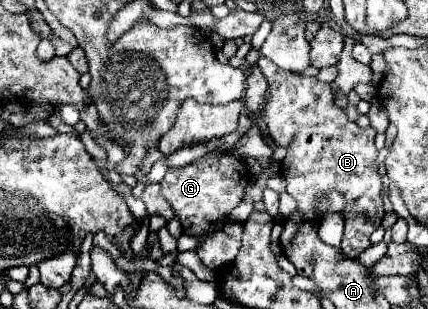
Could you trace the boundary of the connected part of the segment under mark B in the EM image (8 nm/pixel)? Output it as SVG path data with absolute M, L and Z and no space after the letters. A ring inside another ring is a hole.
M263 55L257 61L269 83L269 95L265 103L265 125L273 141L287 149L287 157L281 163L281 173L287 181L287 193L297 201L297 209L305 217L315 211L315 199L331 189L343 193L347 205L343 211L345 231L341 251L349 259L357 259L371 243L369 235L379 227L383 219L381 203L381 175L377 171L377 147L375 129L357 127L349 121L345 109L333 103L333 91L327 83L315 77L299 77L291 71L277 67Z

